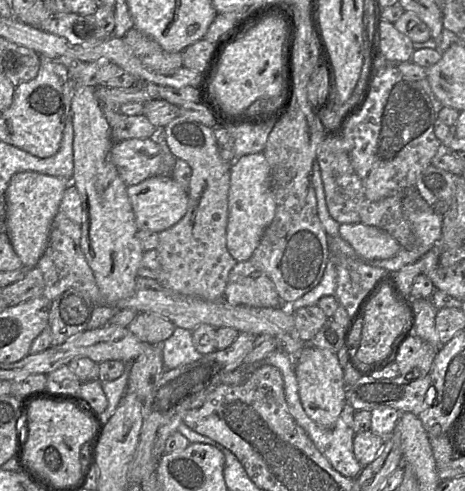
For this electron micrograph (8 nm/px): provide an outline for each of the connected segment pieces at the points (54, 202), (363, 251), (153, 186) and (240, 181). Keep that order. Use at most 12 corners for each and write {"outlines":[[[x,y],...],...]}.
{"outlines":[[[16,173],[4,191],[7,233],[37,267],[69,184]],[[339,224],[339,236],[367,260],[402,248],[390,234],[364,224]],[[170,175],[127,186],[138,230],[159,233],[186,213]],[[264,154],[230,166],[226,246],[250,260],[275,215]]]}

